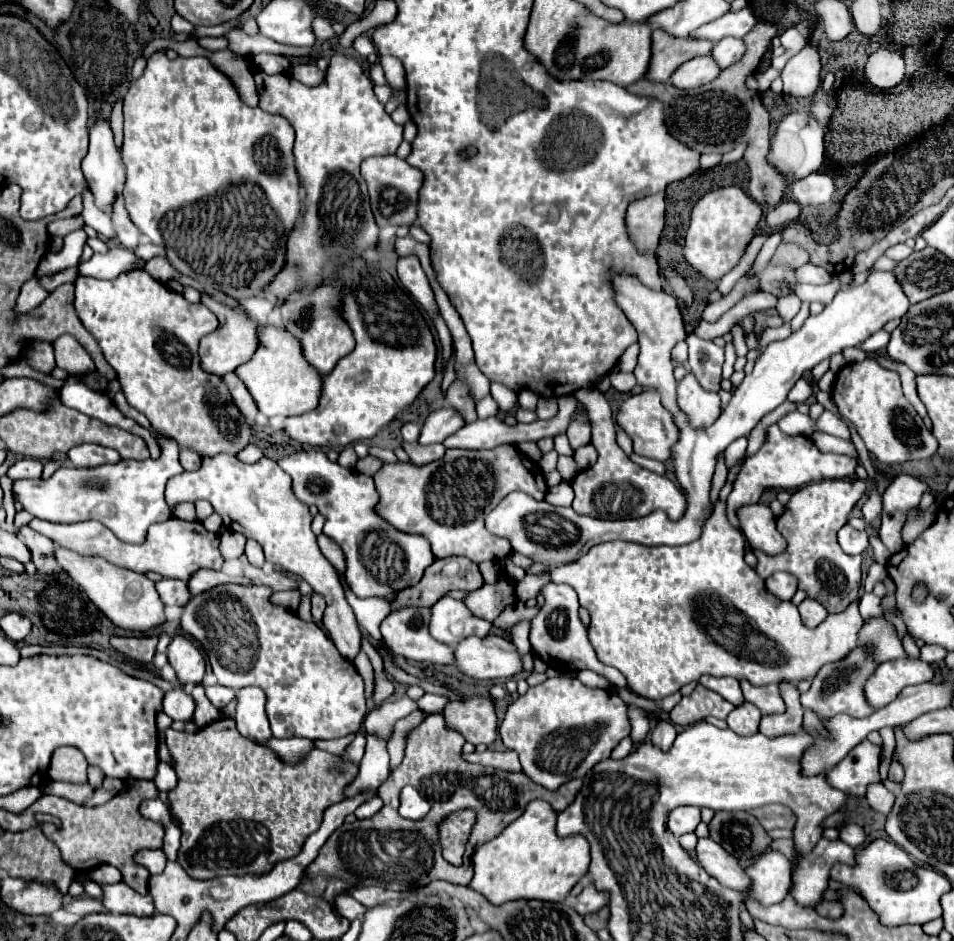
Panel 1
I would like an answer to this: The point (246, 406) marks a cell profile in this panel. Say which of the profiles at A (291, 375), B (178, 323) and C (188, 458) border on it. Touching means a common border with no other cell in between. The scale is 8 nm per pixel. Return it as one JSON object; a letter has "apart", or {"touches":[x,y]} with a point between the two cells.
{"A":{"touches":[246,389]},"B":{"touches":[234,404]},"C":"apart"}

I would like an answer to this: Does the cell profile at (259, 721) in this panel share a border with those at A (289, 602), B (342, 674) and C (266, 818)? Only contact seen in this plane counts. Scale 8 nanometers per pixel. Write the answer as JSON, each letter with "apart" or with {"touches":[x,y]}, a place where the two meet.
{"A":"apart","B":{"touches":[265,704]},"C":{"touches":[245,737]}}

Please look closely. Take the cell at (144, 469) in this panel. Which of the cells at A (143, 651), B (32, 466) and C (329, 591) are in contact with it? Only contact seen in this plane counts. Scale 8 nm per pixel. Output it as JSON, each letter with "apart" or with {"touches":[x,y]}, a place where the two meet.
{"A":"apart","B":{"touches":[27,478]},"C":{"touches":[165,489]}}

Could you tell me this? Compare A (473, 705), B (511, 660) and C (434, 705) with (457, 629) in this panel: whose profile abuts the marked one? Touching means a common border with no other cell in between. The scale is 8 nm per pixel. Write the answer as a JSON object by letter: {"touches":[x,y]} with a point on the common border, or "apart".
{"A":"apart","B":{"touches":[471,635]},"C":"apart"}

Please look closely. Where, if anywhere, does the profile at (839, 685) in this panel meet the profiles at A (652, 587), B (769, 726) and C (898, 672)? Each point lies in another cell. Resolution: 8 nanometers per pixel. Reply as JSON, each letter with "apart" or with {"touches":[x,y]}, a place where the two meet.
{"A":{"touches":[832,662]},"B":{"touches":[800,701]},"C":{"touches":[863,689]}}

